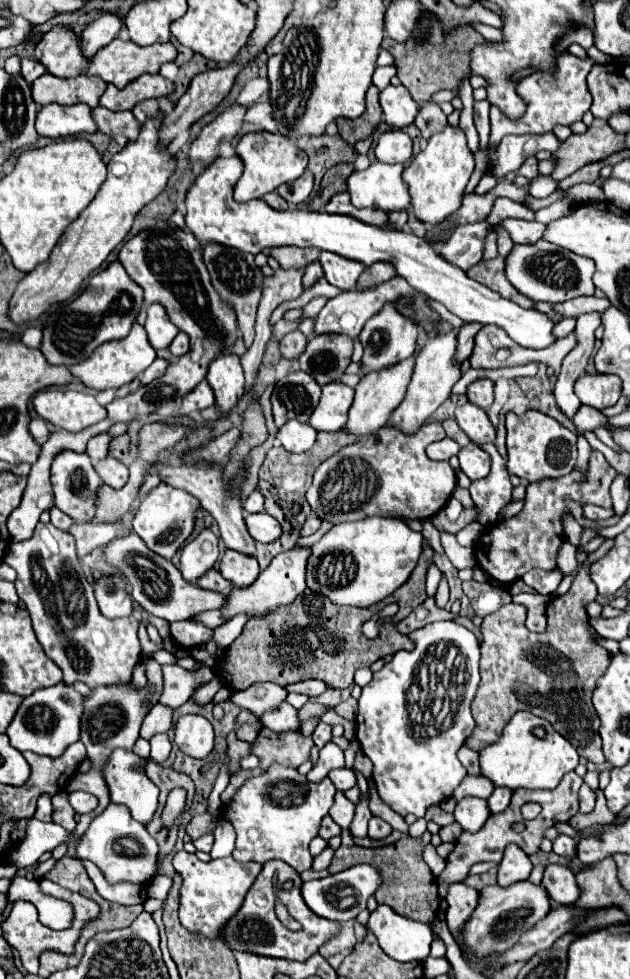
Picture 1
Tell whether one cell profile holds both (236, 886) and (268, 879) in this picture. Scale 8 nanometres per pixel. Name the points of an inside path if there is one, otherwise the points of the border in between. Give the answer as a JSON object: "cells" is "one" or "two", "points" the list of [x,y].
{"cells":"two","points":[[221,939],[223,926],[227,924],[227,920],[240,908],[248,889],[251,888],[257,876],[261,873],[262,865]]}

